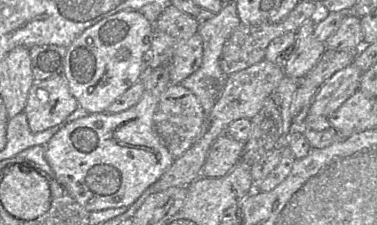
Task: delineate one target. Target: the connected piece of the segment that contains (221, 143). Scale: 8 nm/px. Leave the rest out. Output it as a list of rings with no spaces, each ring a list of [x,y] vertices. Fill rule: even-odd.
[[[223,133],[212,144],[202,168],[201,176],[223,177],[242,160],[245,143]]]

